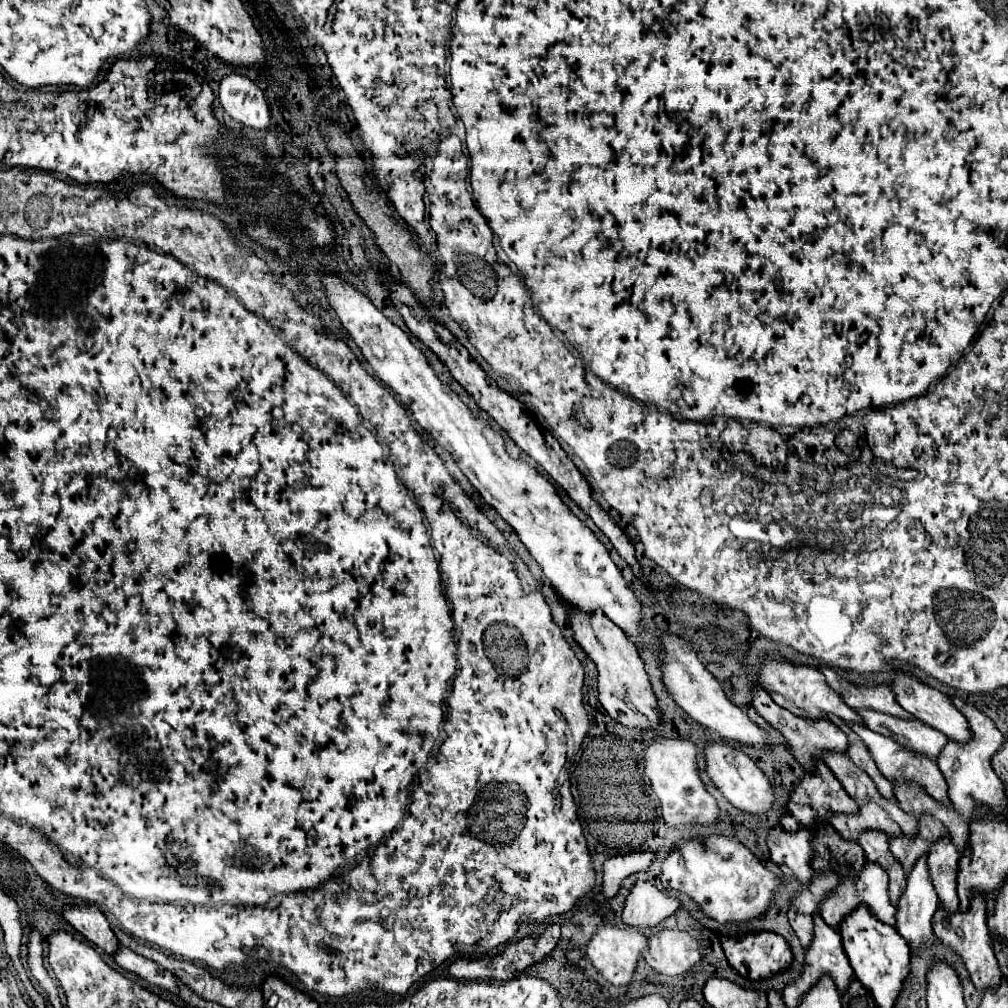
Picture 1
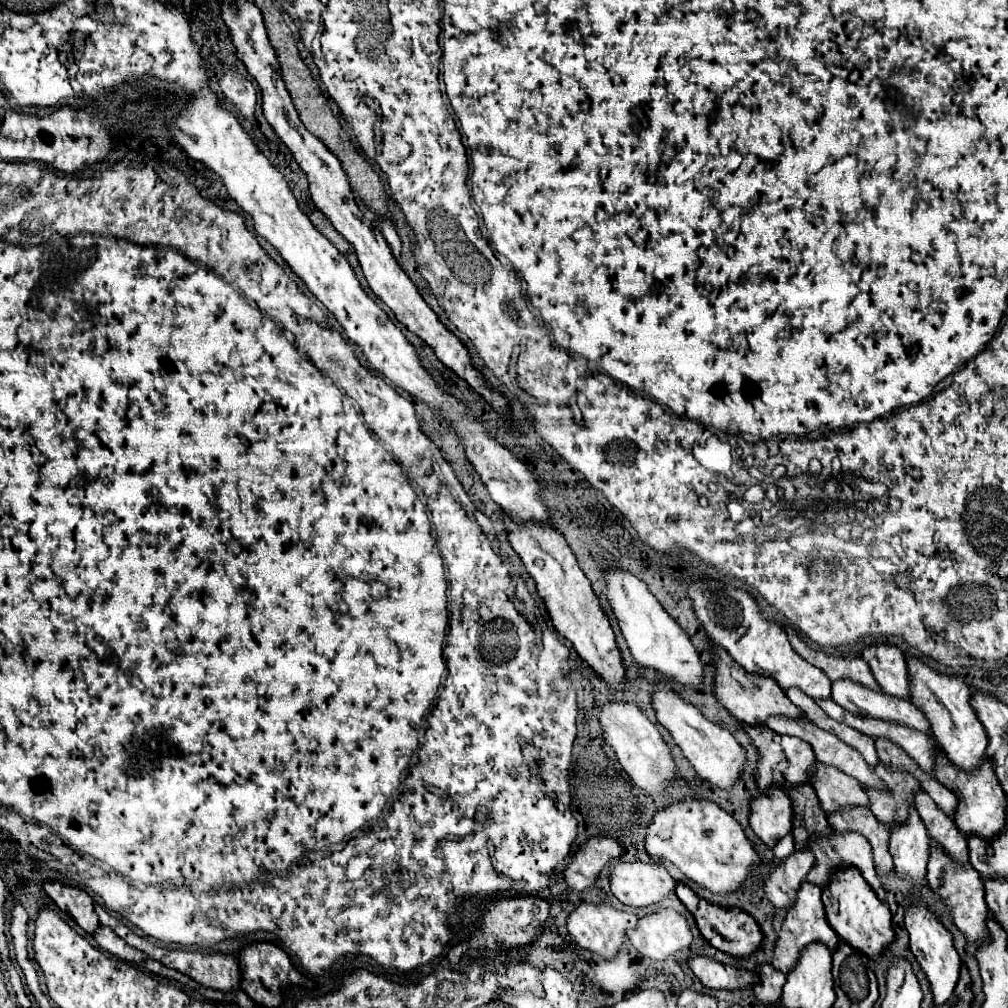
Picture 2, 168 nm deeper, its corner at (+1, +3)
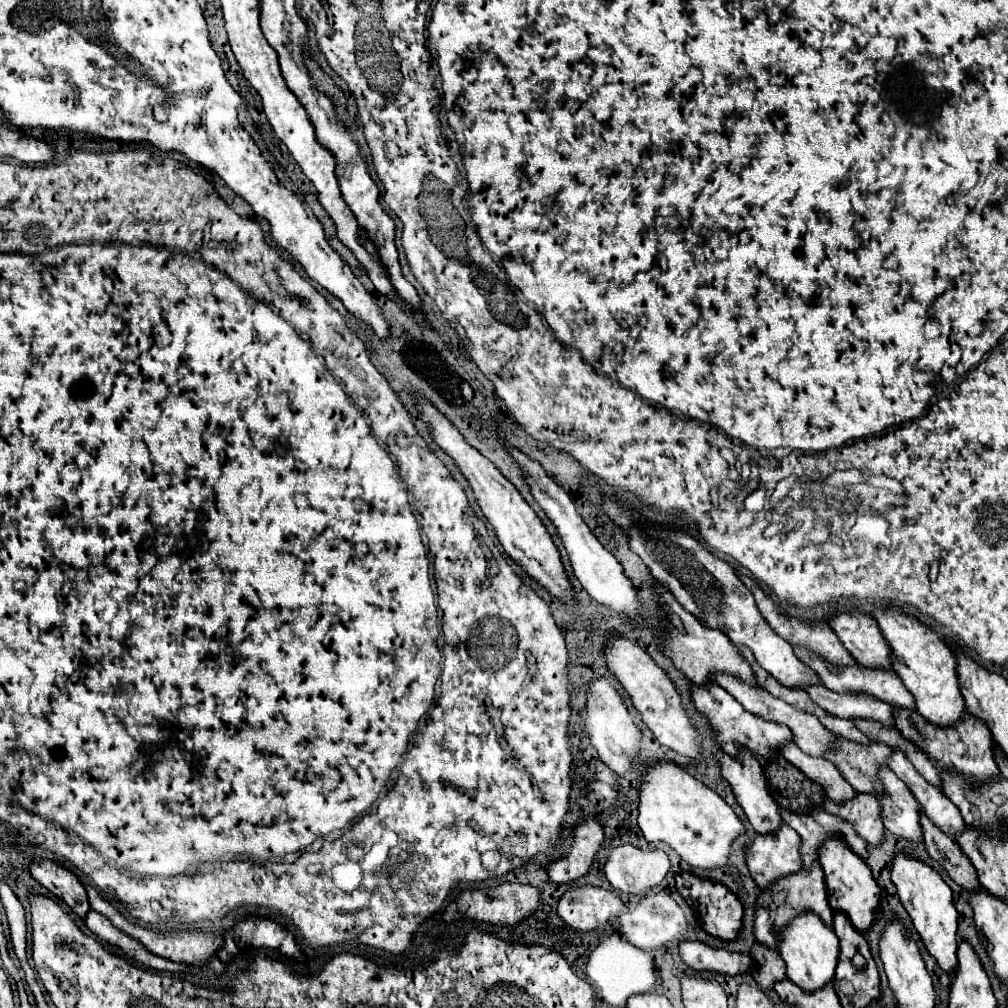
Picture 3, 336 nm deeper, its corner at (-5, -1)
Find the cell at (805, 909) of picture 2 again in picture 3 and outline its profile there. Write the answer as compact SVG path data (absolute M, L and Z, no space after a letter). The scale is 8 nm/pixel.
M815 865L815 869L803 869L803 873L793 873L791 877L785 877L785 879L779 879L775 883L775 887L771 887L769 891L763 891L757 897L757 911L755 911L757 941L761 945L777 951L779 933L783 931L783 927L787 927L795 917L799 917L803 913L815 913L827 927L833 927L833 909L829 907L825 875L823 875L821 865Z

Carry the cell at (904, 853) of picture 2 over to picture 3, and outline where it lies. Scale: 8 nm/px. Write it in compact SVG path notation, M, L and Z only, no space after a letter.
M883 769L883 785L887 785L887 797L881 797L885 829L897 839L921 843L921 807L915 795L891 769Z

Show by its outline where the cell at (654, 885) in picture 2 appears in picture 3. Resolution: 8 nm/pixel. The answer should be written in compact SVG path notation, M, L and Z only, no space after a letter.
M619 845L605 863L605 877L613 889L627 895L641 895L663 883L669 869L671 863L659 849L641 851L633 845Z

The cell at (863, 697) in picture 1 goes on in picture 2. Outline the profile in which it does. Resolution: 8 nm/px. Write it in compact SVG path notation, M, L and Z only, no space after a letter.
M785 627L787 635L789 635L789 641L793 645L793 649L809 663L813 663L815 667L819 667L831 681L837 681L837 679L853 679L873 691L879 691L879 683L875 681L869 665L857 657L857 655L827 655L823 651L815 651L811 649L809 645L805 645L801 641L801 637L797 635L795 629L791 627Z

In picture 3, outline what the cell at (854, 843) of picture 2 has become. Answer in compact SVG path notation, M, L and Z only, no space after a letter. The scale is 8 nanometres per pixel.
M781 809L783 819L789 827L793 827L801 837L801 851L803 851L803 865L805 869L811 869L813 863L819 859L819 847L833 837L843 839L849 849L859 855L863 861L869 859L867 843L859 833L853 829L851 823L825 813L819 809L819 813L807 813L807 817L795 817L795 813L787 813L787 809Z

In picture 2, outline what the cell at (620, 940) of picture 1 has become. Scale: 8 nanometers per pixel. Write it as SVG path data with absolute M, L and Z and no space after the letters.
M581 903L567 917L567 931L575 937L575 941L581 947L585 947L605 959L617 955L619 947L627 939L625 931L633 929L635 925L637 925L635 913L627 913L627 911L619 911L615 907L609 907L609 905L595 905L595 903Z

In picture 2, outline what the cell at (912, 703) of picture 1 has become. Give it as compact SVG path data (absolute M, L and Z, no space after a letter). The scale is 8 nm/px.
M887 643L867 645L861 651L861 657L873 669L873 677L877 677L877 683L885 693L909 699L907 663L901 649Z

